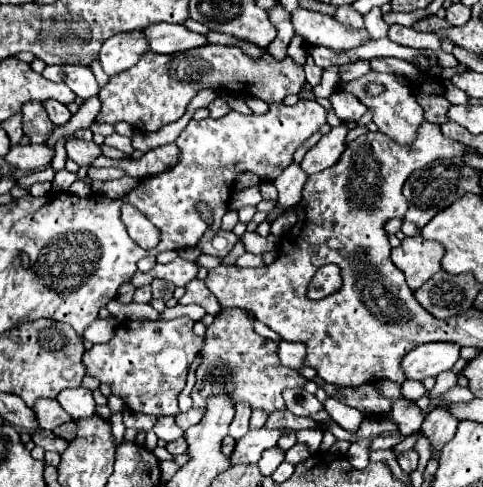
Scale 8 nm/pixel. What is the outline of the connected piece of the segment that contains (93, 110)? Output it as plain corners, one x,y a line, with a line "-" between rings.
92,97
92,99
84,101
84,105
78,109
76,115
72,115
72,119
70,119
70,123
66,123
66,127
54,127
54,133
50,135
46,145
50,149
54,149
58,139
62,139
64,135
74,135
80,129
90,129
90,125
94,123
94,117
98,115
98,111
100,111
98,97

